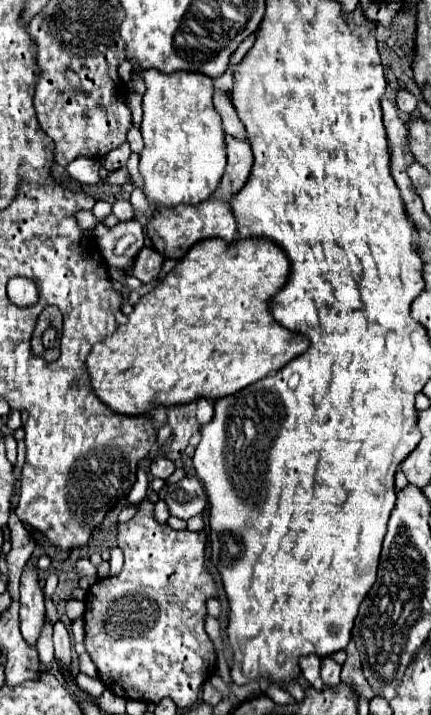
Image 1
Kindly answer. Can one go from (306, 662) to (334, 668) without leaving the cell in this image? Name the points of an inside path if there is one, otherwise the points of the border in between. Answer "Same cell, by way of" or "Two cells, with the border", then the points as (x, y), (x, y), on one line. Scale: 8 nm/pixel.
Two cells, with the border (321, 658), (320, 676), (325, 686)

